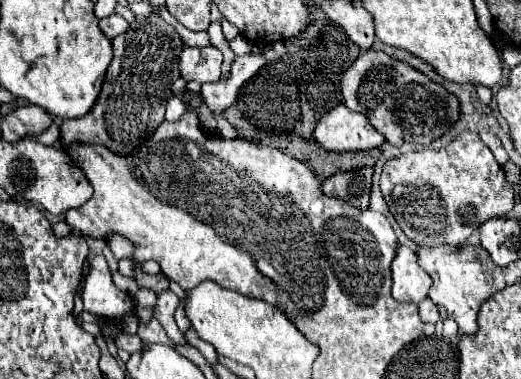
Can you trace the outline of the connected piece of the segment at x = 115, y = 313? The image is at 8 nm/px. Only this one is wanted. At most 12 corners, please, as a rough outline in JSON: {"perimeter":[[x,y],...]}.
{"perimeter":[[97,255],[81,283],[84,310],[121,319],[133,299],[115,287],[107,259]]}

